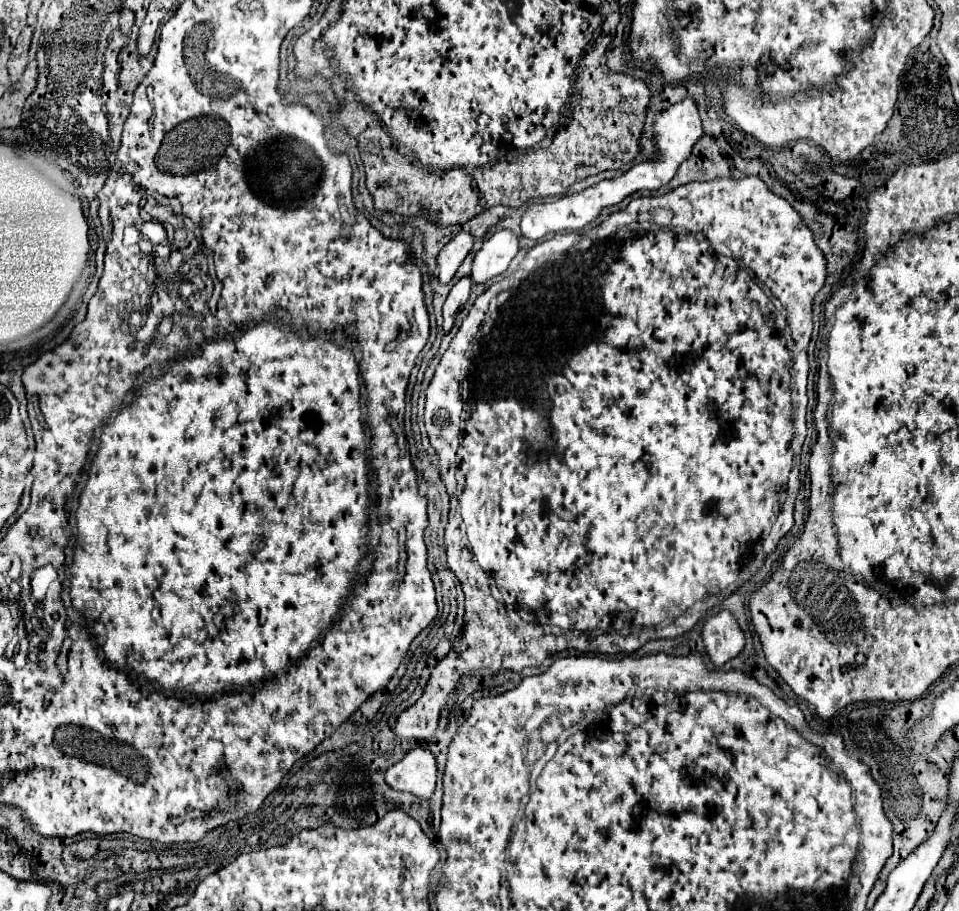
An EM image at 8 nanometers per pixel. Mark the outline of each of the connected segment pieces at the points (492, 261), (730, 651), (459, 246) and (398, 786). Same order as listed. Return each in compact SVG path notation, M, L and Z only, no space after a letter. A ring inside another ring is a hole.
M496 231L488 241L484 241L482 249L476 253L472 263L472 281L476 285L484 285L488 279L502 275L514 255L518 253L518 239L510 231Z
M720 611L718 615L706 619L702 627L702 641L716 667L722 667L744 649L744 633L728 611Z
M460 231L444 249L442 253L438 255L438 281L442 285L450 283L454 273L458 271L458 267L462 265L462 261L466 259L466 255L470 253L474 245L474 239L470 233L464 233Z
M412 749L410 753L406 753L406 757L392 765L388 771L386 771L386 783L396 789L396 791L406 791L406 793L412 793L412 795L418 795L418 797L430 797L434 787L436 787L436 759L430 751L426 749Z

